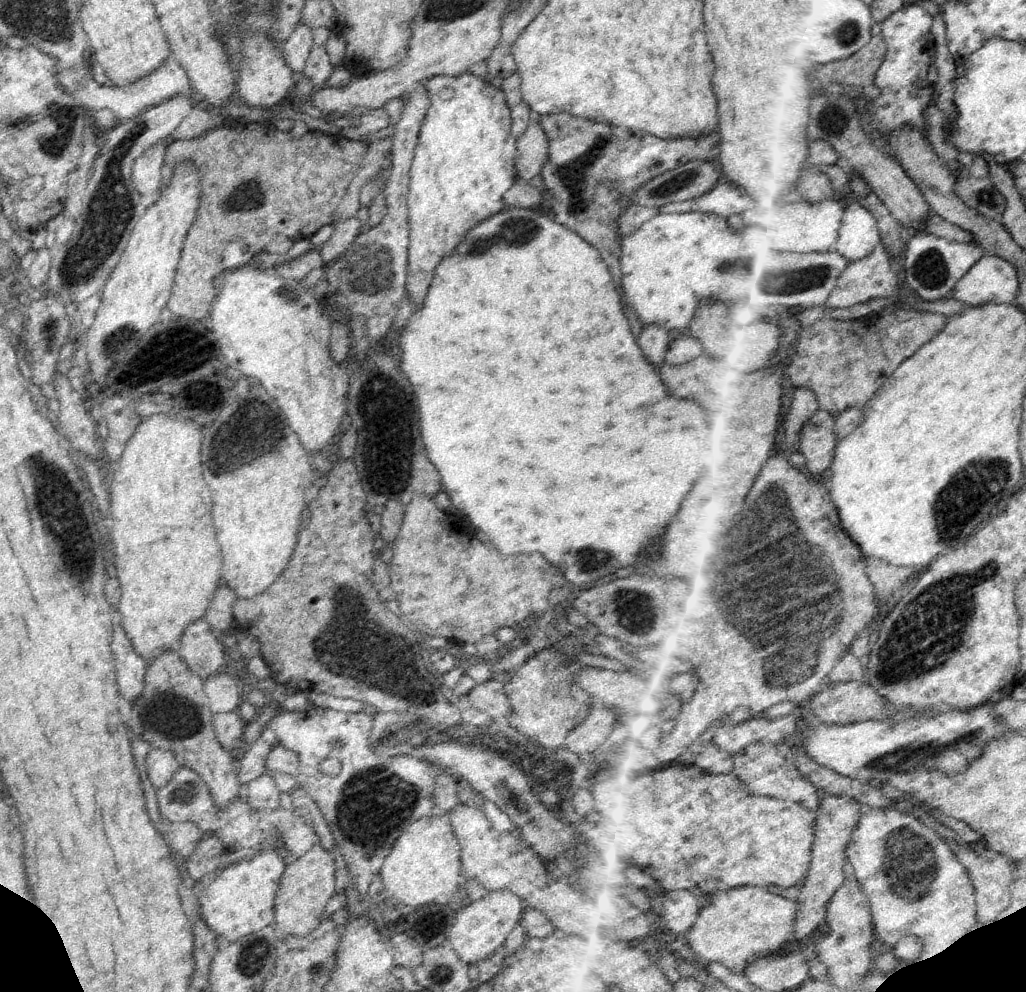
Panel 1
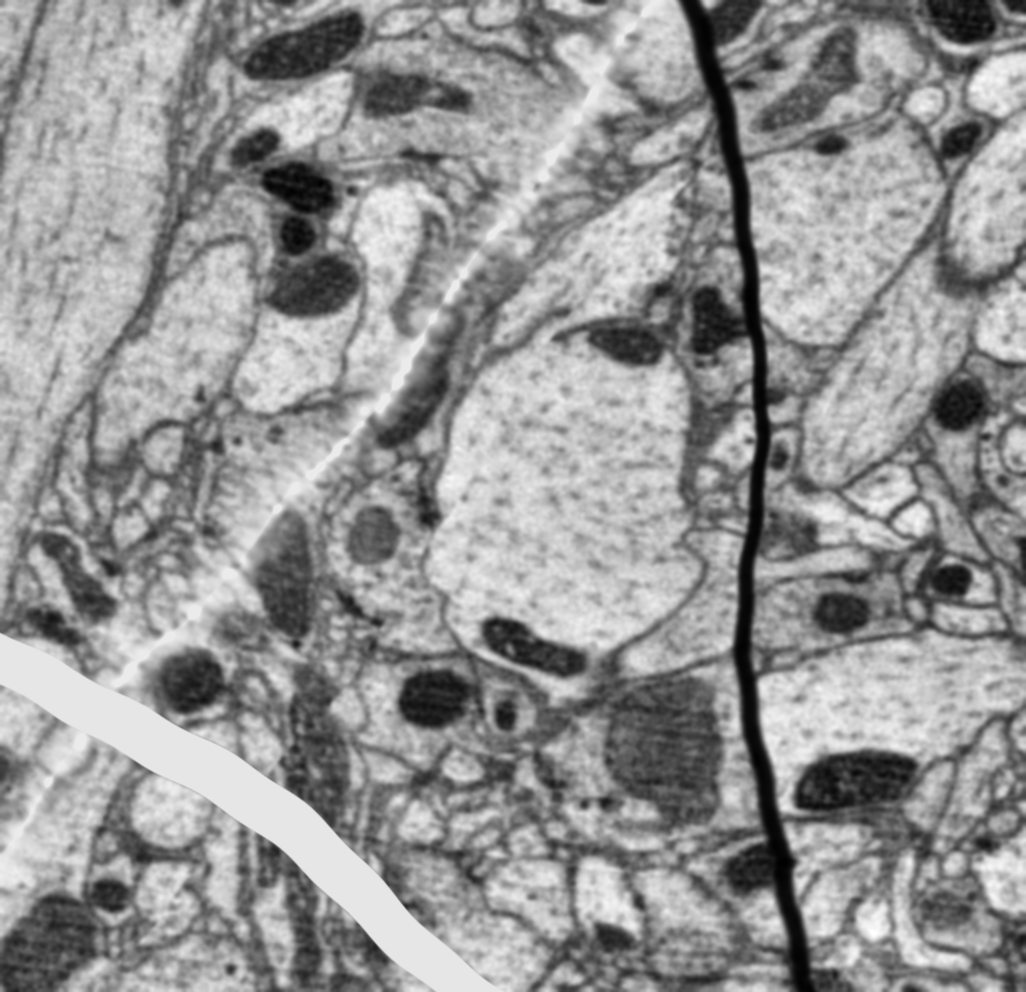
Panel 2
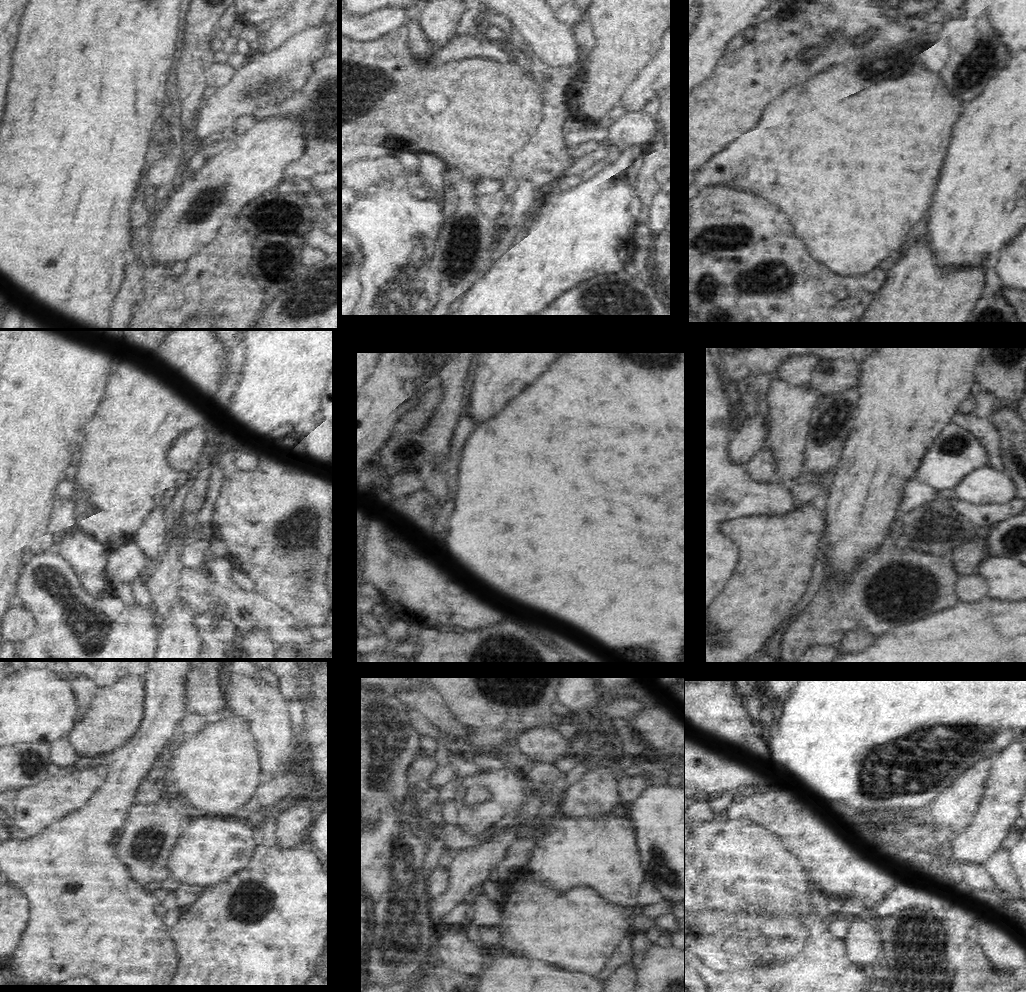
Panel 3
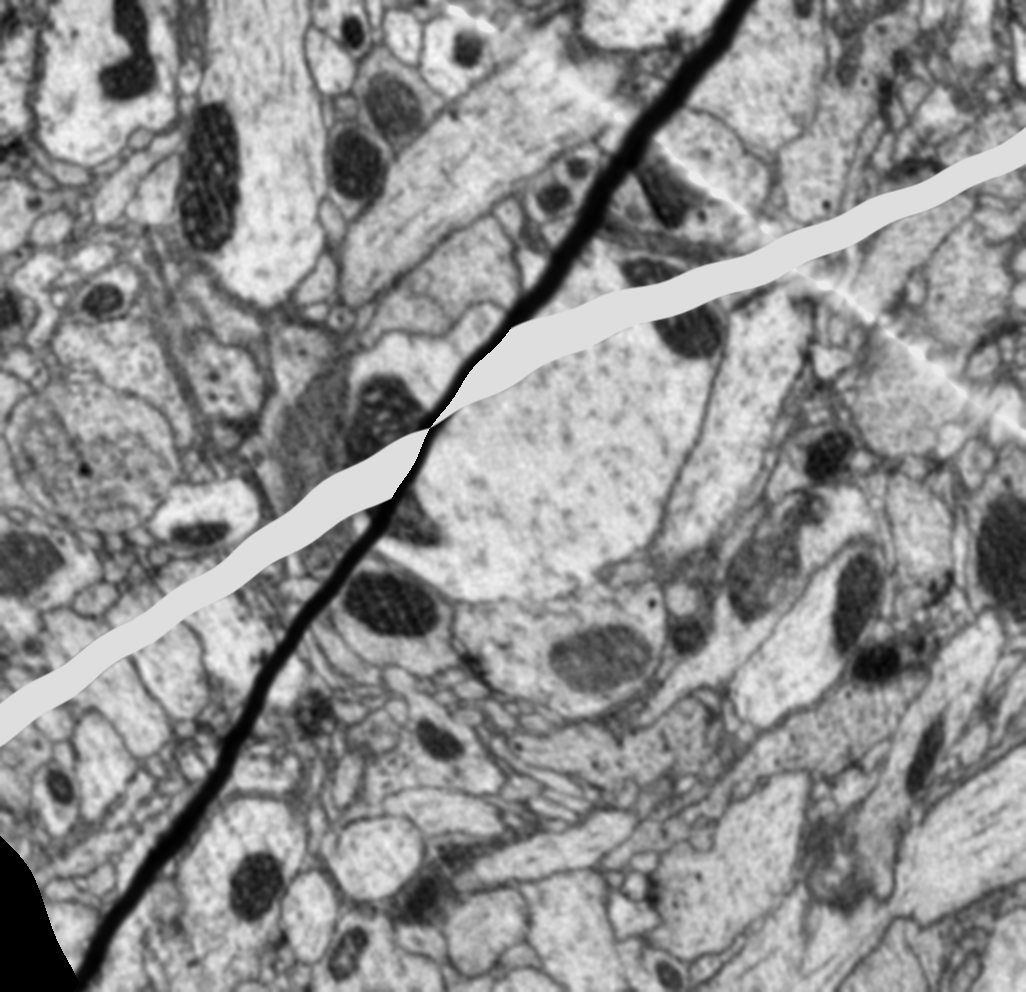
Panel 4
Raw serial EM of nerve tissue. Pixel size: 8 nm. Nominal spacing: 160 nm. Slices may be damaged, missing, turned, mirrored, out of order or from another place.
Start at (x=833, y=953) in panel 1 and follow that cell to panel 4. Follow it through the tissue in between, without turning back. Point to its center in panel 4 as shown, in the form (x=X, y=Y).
(x=93, y=602)

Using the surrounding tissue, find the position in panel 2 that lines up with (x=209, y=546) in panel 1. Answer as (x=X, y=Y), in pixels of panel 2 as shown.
(x=224, y=361)

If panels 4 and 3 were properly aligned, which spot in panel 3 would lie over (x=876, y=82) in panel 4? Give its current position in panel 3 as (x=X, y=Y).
(x=796, y=24)

